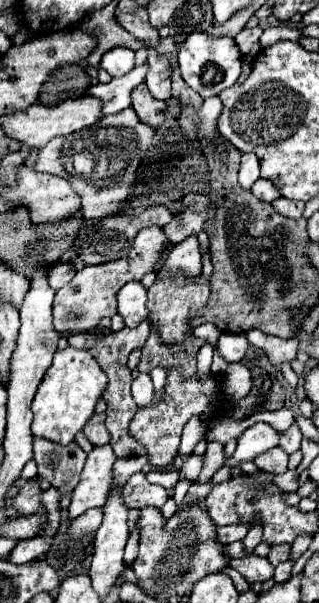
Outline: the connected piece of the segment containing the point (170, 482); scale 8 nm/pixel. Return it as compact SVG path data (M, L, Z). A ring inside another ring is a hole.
M171 469L171 471L163 471L161 475L147 475L147 481L149 483L157 483L157 485L163 485L165 489L171 489L175 487L179 479L179 471L177 469Z

